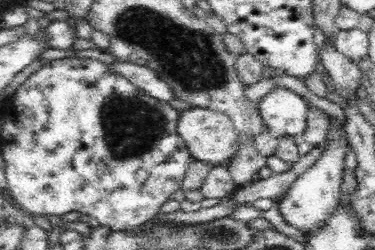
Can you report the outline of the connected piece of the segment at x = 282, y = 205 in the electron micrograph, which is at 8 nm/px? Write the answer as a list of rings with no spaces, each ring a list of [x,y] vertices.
[[[332,118],[329,127],[330,133],[323,143],[322,153],[292,182],[290,189],[277,201],[283,219],[304,234],[309,234],[326,222],[333,209],[342,201],[341,183],[344,169],[347,168],[344,157],[348,151],[349,140],[337,119]]]

